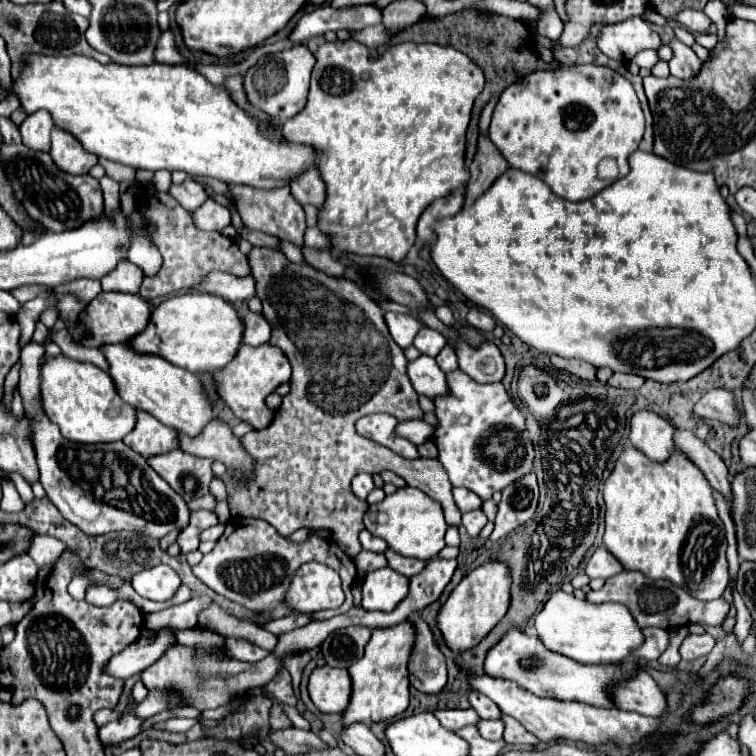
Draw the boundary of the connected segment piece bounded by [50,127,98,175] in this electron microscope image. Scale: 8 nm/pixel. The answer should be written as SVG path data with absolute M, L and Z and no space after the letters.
M52 129L52 145L50 145L50 157L58 165L58 169L82 175L88 173L90 167L98 163L98 157L92 157L92 153L84 153L80 149L80 141L72 137L72 133L64 133L64 129Z

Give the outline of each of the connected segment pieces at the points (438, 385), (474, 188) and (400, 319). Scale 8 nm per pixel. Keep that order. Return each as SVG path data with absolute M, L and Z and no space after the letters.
M420 355L414 361L408 361L408 377L416 389L416 393L428 395L430 399L436 395L446 395L446 379L444 371L436 365L436 361L428 355Z
M490 139L478 141L478 155L474 157L470 165L470 181L468 189L464 189L464 207L474 203L480 195L486 193L486 189L492 187L492 183L508 169L508 163L498 153L498 149L490 143Z
M386 313L384 319L386 319L386 325L388 325L388 329L390 329L392 339L394 339L402 349L408 347L408 345L412 345L416 333L418 333L420 327L422 327L422 323L420 323L416 317L412 317L412 315Z

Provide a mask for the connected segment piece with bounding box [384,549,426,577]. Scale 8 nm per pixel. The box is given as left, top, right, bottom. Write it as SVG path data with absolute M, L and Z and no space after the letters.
M388 549L384 555L388 559L388 565L394 571L398 571L398 573L402 573L406 577L416 575L416 573L420 573L426 567L426 561L412 561L410 557L400 557L398 553L392 553L392 549Z

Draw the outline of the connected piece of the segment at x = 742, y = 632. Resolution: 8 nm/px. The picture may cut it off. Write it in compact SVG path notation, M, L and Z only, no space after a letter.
M733 585L733 604L737 610L734 633L738 643L742 643L749 634L752 619L741 595L736 590L735 585Z

